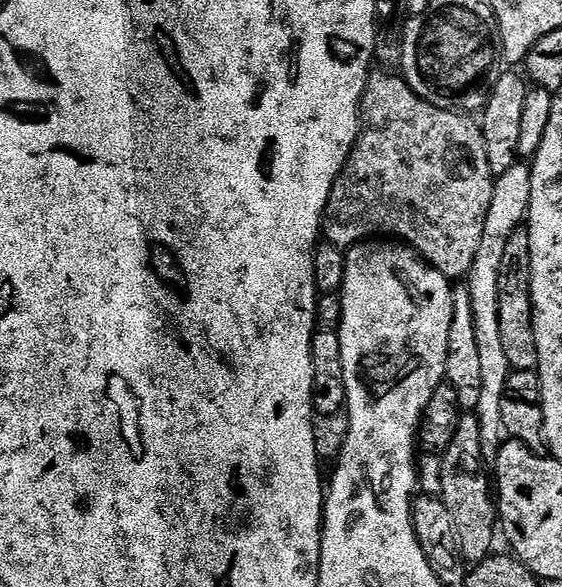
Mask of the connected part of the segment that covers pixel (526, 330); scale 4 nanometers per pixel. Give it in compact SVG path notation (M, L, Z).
M519 227L512 231L504 247L504 259L500 259L500 353L506 356L511 370L538 368L536 331L534 330L534 304L530 302L530 230Z

